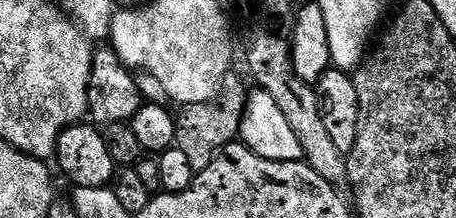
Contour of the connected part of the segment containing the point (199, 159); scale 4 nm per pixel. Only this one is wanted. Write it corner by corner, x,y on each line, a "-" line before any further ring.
231,70
211,100
187,104
177,113
174,142
177,148
184,150
194,173
200,173
208,166
212,166
212,162
225,153
226,147
239,139
241,122
246,113
247,97
248,89
246,90
245,82
237,76
237,71

